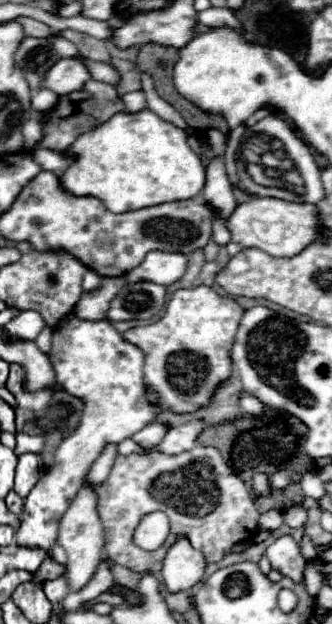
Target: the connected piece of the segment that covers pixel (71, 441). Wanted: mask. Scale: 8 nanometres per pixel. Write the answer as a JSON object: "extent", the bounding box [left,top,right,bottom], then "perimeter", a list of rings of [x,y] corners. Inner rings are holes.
{"extent":[16,313,158,547],"perimeter":[[[70,313],[58,325],[54,327],[54,341],[48,357],[54,365],[58,383],[84,401],[84,413],[78,429],[56,449],[54,465],[40,477],[32,493],[26,497],[24,513],[20,515],[22,525],[16,531],[16,541],[22,547],[54,547],[60,519],[104,445],[132,437],[158,415],[158,409],[146,399],[142,351],[136,345],[126,343],[108,319],[82,321]]]}

